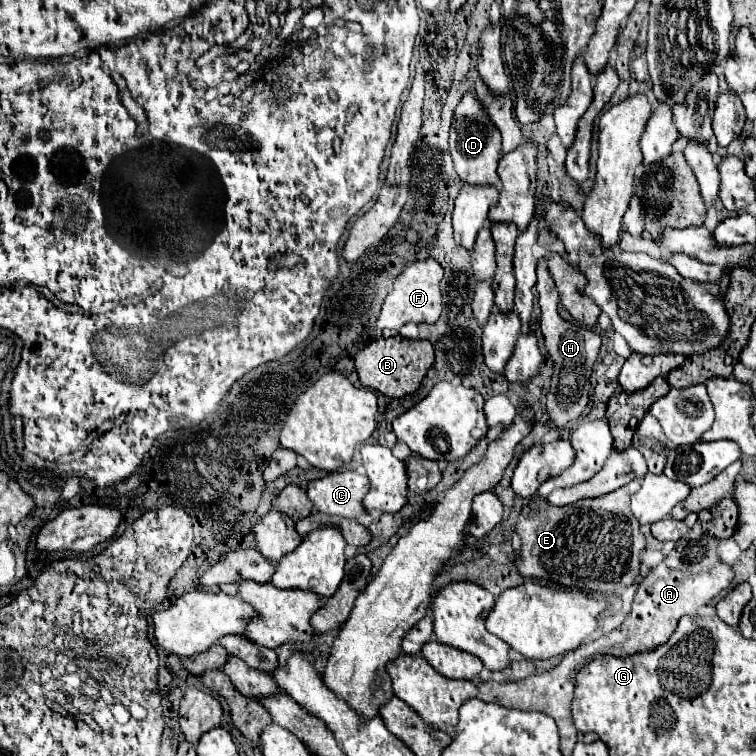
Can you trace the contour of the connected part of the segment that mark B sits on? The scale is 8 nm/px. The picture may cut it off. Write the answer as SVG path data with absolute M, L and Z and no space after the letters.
M402 336L376 338L356 354L354 362L362 386L378 390L390 398L402 398L420 386L422 378L434 364L434 348L426 340L408 340Z

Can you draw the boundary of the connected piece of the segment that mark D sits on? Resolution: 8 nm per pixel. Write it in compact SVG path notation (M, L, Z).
M472 92L464 94L462 102L454 110L454 122L450 128L450 154L454 162L454 170L458 178L464 184L486 184L486 186L496 186L498 180L498 162L500 162L500 136L498 128L494 128L494 122L482 112L482 106L478 100L474 100Z

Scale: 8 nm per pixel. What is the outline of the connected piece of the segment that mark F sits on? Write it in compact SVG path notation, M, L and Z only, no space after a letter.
M434 258L406 266L404 272L400 276L396 276L392 292L386 296L386 300L382 304L376 326L380 330L398 330L406 322L434 324L442 312L442 294L440 294L442 276L444 276L444 270Z

